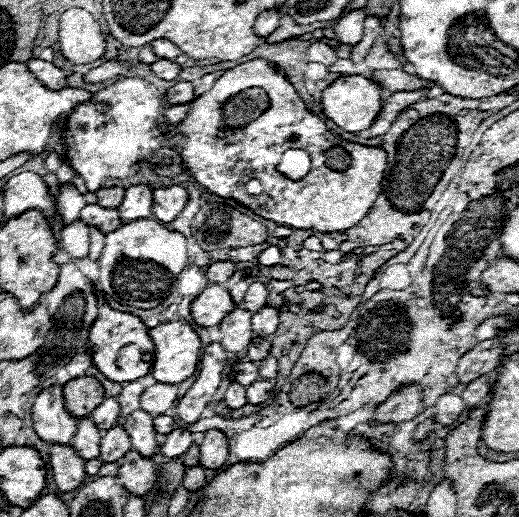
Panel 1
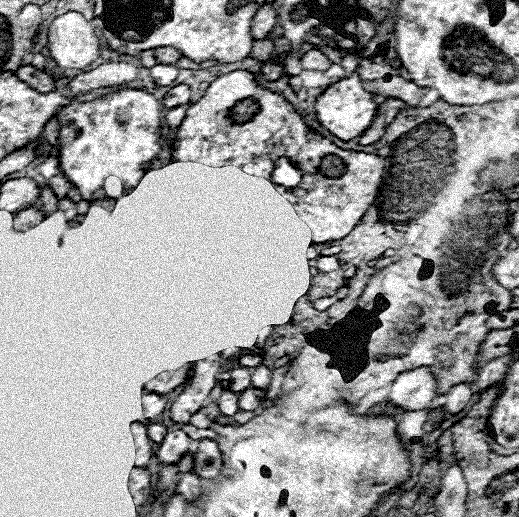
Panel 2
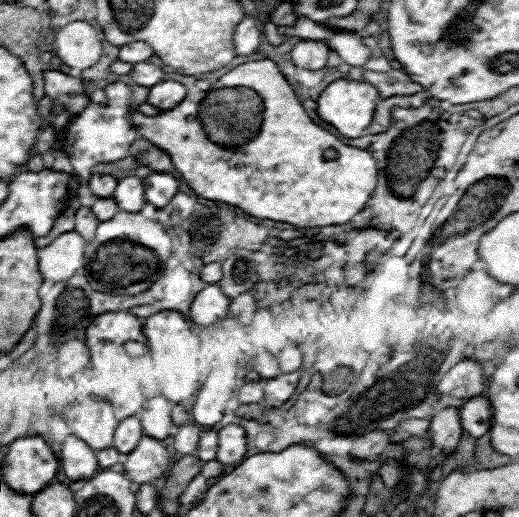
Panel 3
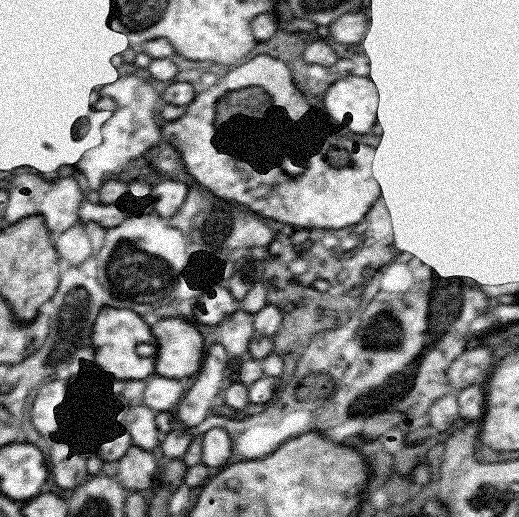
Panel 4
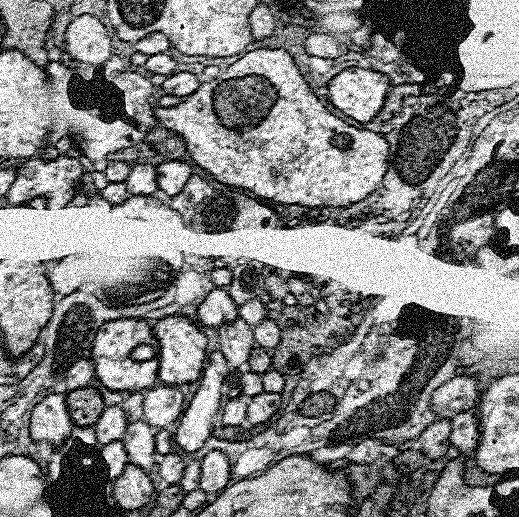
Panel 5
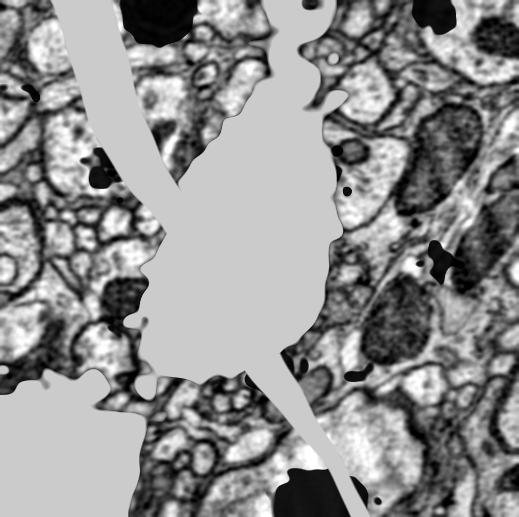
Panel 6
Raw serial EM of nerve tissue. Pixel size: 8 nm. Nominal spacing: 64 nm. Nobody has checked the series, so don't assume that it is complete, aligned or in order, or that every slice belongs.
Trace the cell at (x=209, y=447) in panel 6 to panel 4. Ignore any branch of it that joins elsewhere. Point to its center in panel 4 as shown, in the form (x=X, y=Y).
(x=218, y=446)

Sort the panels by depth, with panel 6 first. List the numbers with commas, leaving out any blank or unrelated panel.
6, 2, 1, 4, 5, 3

